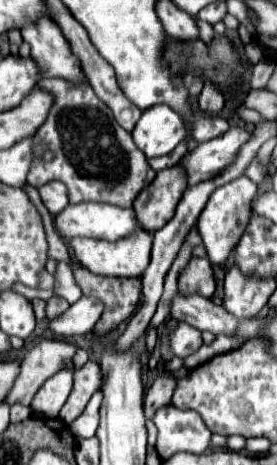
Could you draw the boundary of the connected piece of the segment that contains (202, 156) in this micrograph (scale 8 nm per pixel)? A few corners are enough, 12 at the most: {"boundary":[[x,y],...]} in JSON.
{"boundary":[[248,130],[200,142],[180,164],[188,188],[234,162]]}

